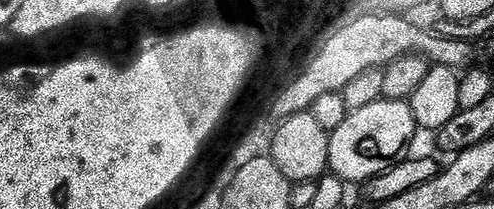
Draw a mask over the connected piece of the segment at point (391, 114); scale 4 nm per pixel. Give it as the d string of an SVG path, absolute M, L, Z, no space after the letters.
M381 98L373 105L365 105L365 109L348 113L345 121L330 132L327 162L330 174L339 176L348 185L362 185L400 162L405 155L403 150L414 141L415 135L417 128L410 102Z

